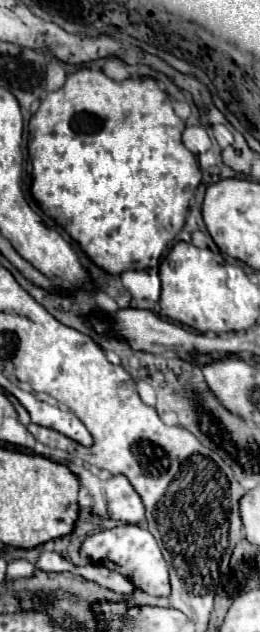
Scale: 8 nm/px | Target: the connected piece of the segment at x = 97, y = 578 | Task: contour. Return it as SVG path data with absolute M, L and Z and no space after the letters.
M87 564L87 566L79 568L79 576L83 576L85 580L93 580L105 588L111 588L123 596L131 596L131 592L135 590L135 586L123 574L109 570L101 564Z

